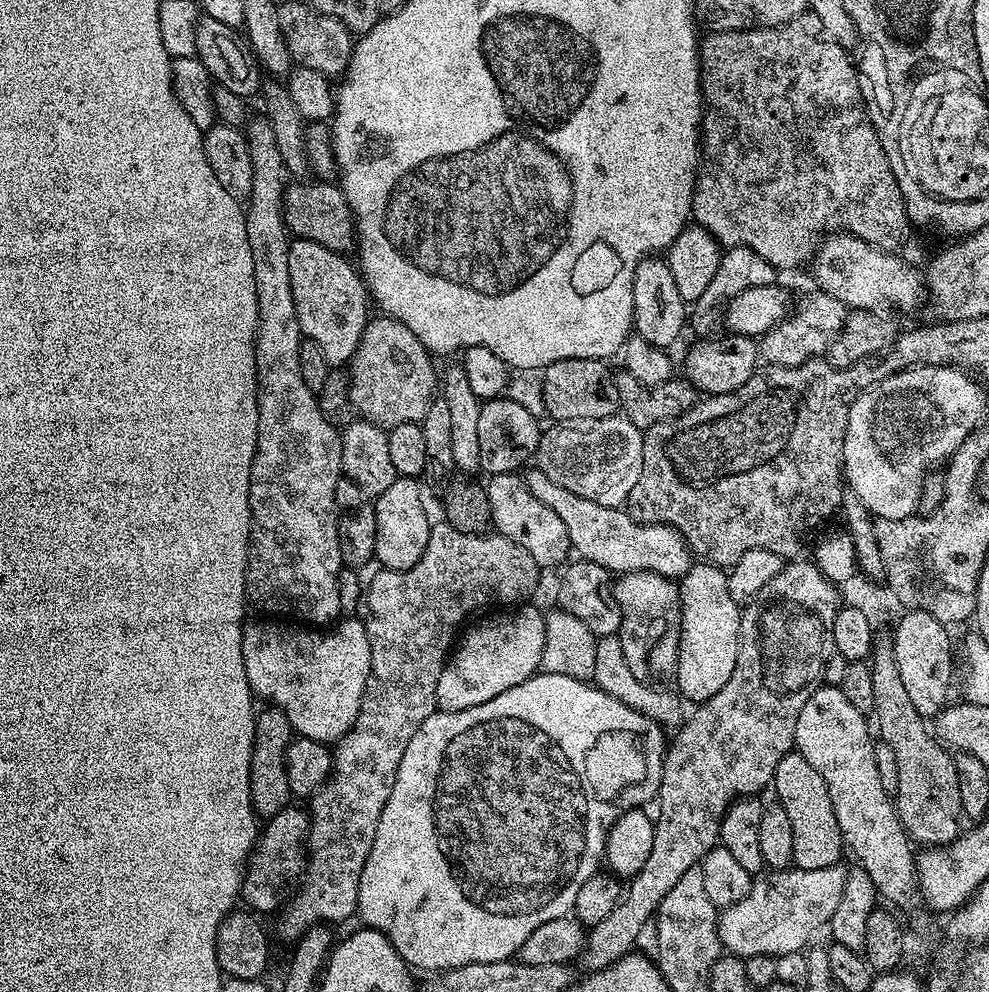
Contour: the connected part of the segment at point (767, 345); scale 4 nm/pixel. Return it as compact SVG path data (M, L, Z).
M819 290L813 292L813 296L806 297L797 308L795 305L791 314L759 337L758 347L765 365L796 366L805 364L807 360L823 357L834 338L844 329L844 320L849 309L842 302L838 302L838 298L827 296Z

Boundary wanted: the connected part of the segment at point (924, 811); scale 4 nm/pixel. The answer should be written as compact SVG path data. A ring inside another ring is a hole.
M891 635L875 637L870 667L874 678L874 706L871 715L876 716L880 727L879 739L894 750L894 762L898 762L898 786L894 793L896 813L902 822L909 841L920 846L943 846L961 835L960 795L958 794L958 770L956 756L926 725L925 717L914 710L906 686L902 686L902 674L894 658Z

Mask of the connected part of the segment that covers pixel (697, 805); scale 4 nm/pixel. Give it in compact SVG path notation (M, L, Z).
M793 559L791 562L785 563L784 568L777 576L772 578L747 604L743 605L740 614L740 641L738 642L738 662L734 666L734 674L730 674L730 682L726 682L726 686L722 686L722 690L718 690L718 694L714 694L714 698L710 698L706 703L699 705L695 709L696 713L692 717L685 719L679 725L680 733L676 737L671 737L670 743L667 745L664 753L664 769L662 770L662 782L660 783L660 795L658 797L658 805L660 804L660 816L664 820L657 819L655 821L656 829L654 830L654 846L650 846L650 855L646 857L646 866L642 866L642 870L638 870L638 874L631 877L629 886L623 893L621 902L618 906L614 906L614 910L610 914L610 918L606 918L602 922L591 925L587 929L584 948L578 957L578 964L584 967L585 973L601 972L604 968L608 968L614 961L620 960L621 957L627 955L632 949L635 949L635 938L641 925L645 925L646 921L655 917L658 906L662 902L662 898L666 898L666 894L670 894L670 889L678 882L678 878L682 878L682 874L686 874L686 870L697 867L700 861L704 859L711 848L717 847L720 838L720 819L726 814L726 810L731 806L733 800L741 798L752 798L760 792L764 787L771 785L776 779L776 771L778 770L778 762L782 762L782 758L793 751L796 739L794 738L794 730L798 722L798 714L802 714L802 706L806 706L806 702L810 702L810 694L814 694L824 684L824 671L826 670L826 662L830 662L830 658L834 655L836 647L834 646L834 618L838 614L838 610L842 606L840 600L841 589L832 581L826 579L821 574L818 566L811 559L800 560Z

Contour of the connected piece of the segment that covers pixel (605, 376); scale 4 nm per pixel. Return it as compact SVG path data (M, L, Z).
M566 358L554 362L549 368L543 369L542 379L544 381L544 397L546 398L546 413L549 417L553 416L553 421L556 422L591 422L594 420L601 420L607 416L614 416L620 412L620 403L618 402L618 386L616 385L616 378L613 369L608 369L609 365L602 360L591 360L590 358Z

